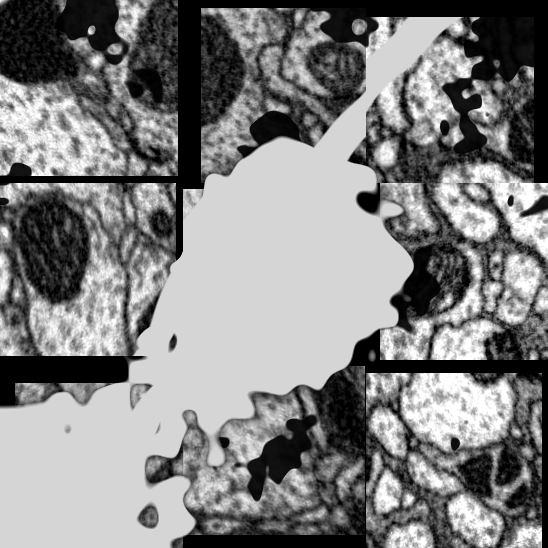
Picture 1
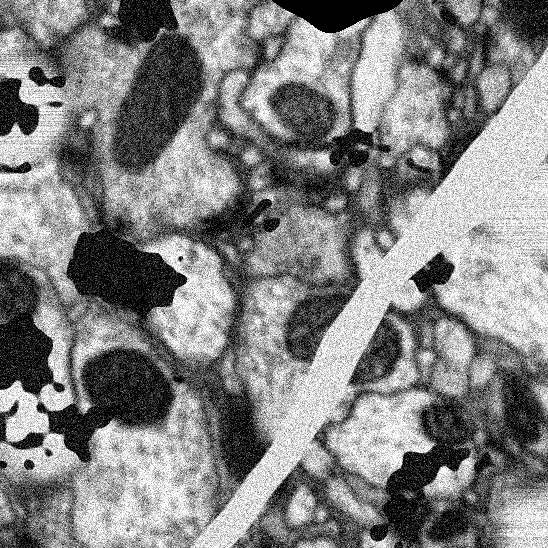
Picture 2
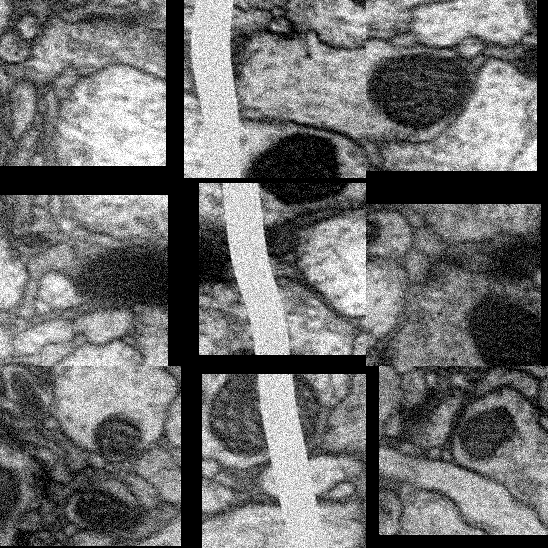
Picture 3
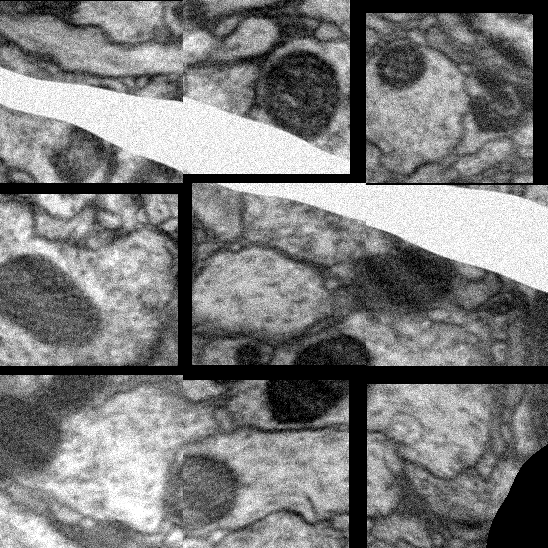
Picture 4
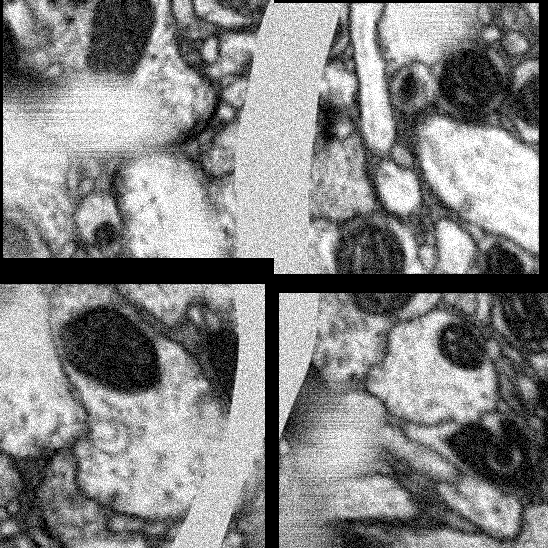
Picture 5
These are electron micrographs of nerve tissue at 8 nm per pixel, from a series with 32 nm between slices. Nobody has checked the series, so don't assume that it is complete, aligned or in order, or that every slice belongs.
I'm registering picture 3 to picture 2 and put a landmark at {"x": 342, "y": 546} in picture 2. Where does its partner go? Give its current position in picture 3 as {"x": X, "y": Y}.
{"x": 5, "y": 312}

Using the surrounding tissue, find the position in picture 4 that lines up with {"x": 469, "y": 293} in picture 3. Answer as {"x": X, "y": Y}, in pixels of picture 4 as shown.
{"x": 109, "y": 346}

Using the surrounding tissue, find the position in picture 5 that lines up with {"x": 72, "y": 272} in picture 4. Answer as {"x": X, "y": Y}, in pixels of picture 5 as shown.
{"x": 152, "y": 47}

